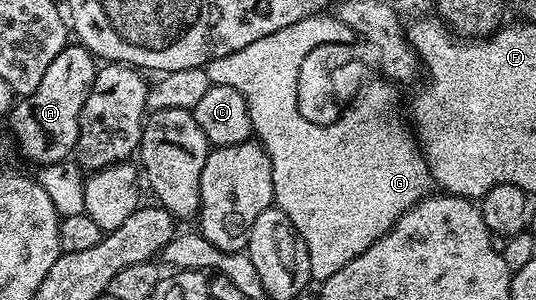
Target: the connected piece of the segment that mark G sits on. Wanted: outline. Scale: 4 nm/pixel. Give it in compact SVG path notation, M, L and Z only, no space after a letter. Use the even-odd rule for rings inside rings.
M316 16L314 18L306 18L305 20L297 20L297 24L289 24L289 28L281 28L277 32L273 32L269 36L261 36L261 40L253 40L253 44L245 44L245 48L241 48L237 52L233 52L229 56L221 56L217 60L207 63L205 73L207 73L207 82L210 85L231 85L245 98L245 104L248 105L249 116L252 118L252 131L260 146L267 151L271 158L271 167L273 168L273 192L275 193L274 205L278 206L281 212L285 212L285 216L289 216L289 220L293 224L293 228L297 228L297 232L301 236L301 240L305 240L305 248L309 252L309 268L311 269L311 277L316 283L322 284L325 280L329 280L329 276L333 276L333 272L338 272L340 268L345 268L345 264L349 264L349 260L353 260L361 252L365 252L365 248L372 246L374 242L381 236L385 236L395 226L395 221L403 215L406 210L413 208L422 198L428 197L433 190L433 179L431 169L427 166L427 158L417 141L416 135L410 129L407 130L399 122L394 122L391 118L386 118L380 112L344 112L339 120L331 120L331 126L319 126L319 117L313 116L313 108L307 108L307 116L301 112L299 106L299 85L297 80L300 79L300 71L305 64L305 56L313 54L313 48L319 50L319 46L325 45L328 48L330 43L342 39L345 33L345 27L338 18L330 16Z

